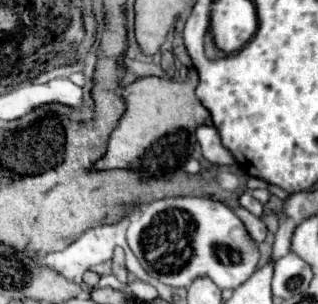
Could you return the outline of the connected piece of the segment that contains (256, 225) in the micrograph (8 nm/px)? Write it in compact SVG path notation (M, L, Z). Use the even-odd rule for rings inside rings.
M237 207L237 209L235 209L235 215L245 223L249 235L251 235L255 241L263 241L263 239L265 239L265 235L267 235L267 227L265 227L265 223L263 223L257 215L249 213L249 211L243 209L243 207Z

